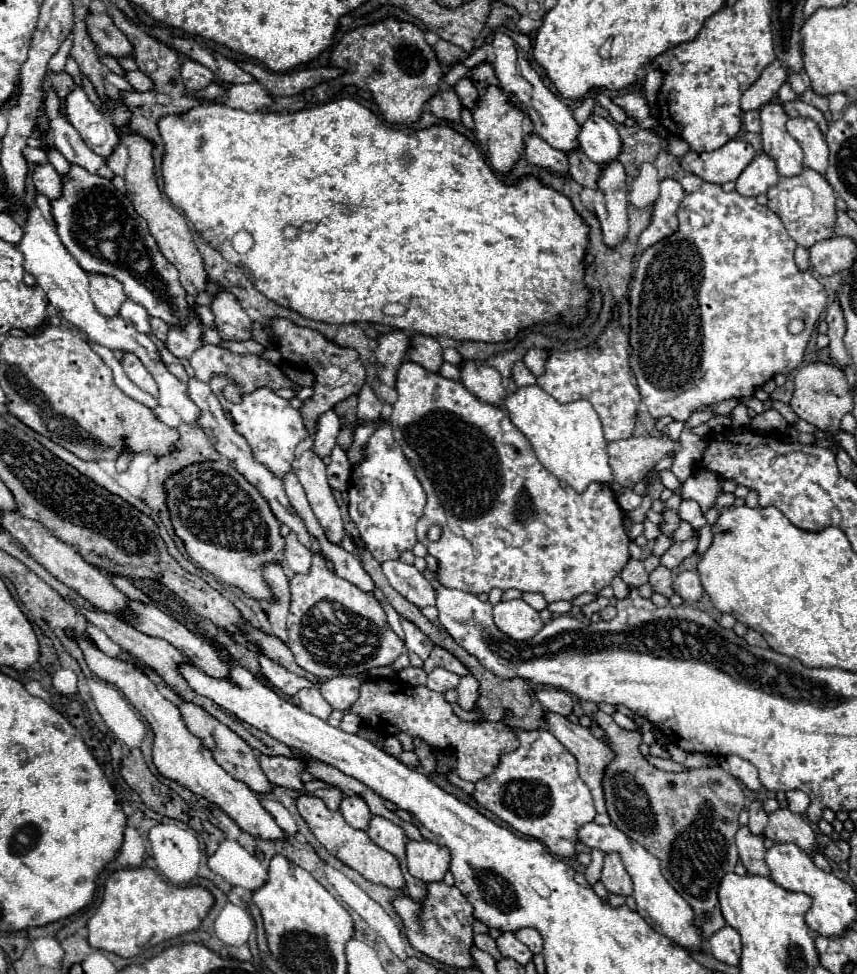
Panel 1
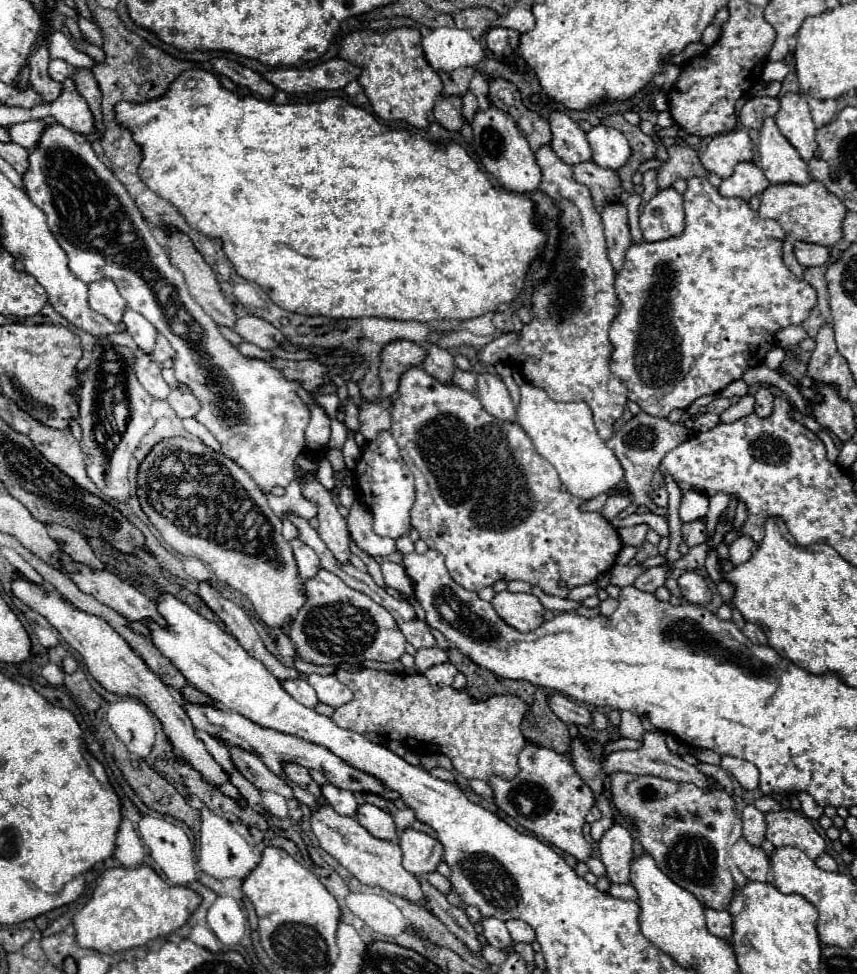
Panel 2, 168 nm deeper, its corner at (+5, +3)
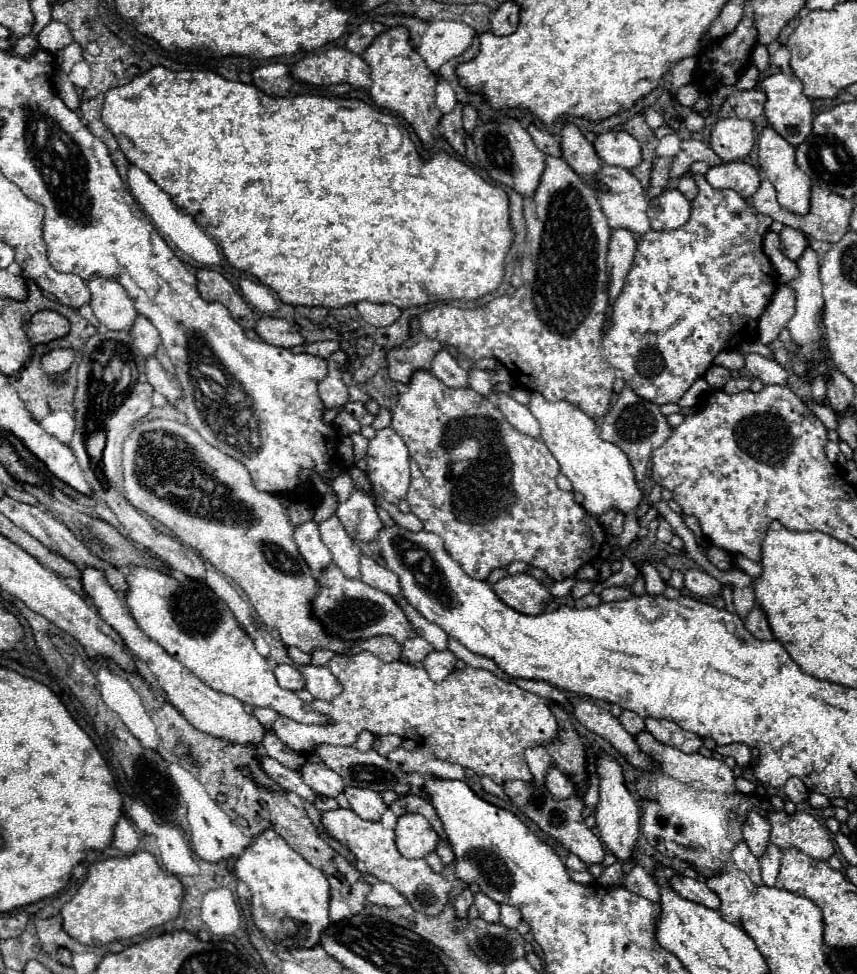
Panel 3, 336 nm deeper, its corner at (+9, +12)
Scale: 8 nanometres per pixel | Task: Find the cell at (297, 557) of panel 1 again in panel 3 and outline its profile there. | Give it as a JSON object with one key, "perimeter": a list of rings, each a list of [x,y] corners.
{"perimeter":[[[310,520],[302,526],[296,526],[294,538],[296,538],[302,558],[306,560],[306,564],[310,566],[310,570],[314,574],[320,574],[332,562],[332,554],[326,548],[326,544],[320,540],[320,532],[318,532],[316,522]]]}

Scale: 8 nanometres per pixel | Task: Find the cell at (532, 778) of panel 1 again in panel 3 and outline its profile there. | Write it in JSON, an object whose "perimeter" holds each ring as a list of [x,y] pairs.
{"perimeter":[[[534,746],[534,748],[528,748],[524,752],[526,756],[526,762],[530,766],[530,772],[534,774],[534,780],[532,782],[520,782],[520,780],[512,780],[512,782],[506,782],[504,784],[504,792],[512,798],[512,802],[530,818],[534,820],[548,836],[556,838],[558,842],[562,842],[572,854],[576,854],[582,862],[586,864],[602,864],[604,860],[604,846],[600,842],[600,838],[586,826],[584,818],[582,818],[582,808],[584,808],[584,802],[578,794],[572,794],[568,800],[554,800],[552,794],[548,794],[548,790],[544,788],[544,776],[552,764],[552,758],[548,754],[548,750],[544,746]]]}

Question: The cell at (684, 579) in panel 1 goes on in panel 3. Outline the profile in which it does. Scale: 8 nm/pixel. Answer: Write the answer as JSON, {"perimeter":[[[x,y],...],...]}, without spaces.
{"perimeter":[[[688,570],[684,574],[684,586],[696,596],[716,596],[722,594],[722,584],[706,574],[704,570]]]}

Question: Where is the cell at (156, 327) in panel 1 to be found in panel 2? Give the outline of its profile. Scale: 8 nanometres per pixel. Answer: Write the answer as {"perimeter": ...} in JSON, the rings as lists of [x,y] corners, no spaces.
{"perimeter":[[[158,333],[158,341],[156,341],[156,349],[154,349],[154,353],[152,353],[152,359],[154,359],[156,363],[164,363],[164,361],[168,361],[168,359],[172,359],[172,357],[174,357],[172,345],[168,343],[168,339],[164,339],[164,335]]]}

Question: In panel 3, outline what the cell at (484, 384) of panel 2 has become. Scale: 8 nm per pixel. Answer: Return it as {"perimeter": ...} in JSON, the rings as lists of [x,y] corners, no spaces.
{"perimeter":[[[498,394],[494,398],[496,406],[500,408],[500,412],[506,416],[506,420],[522,434],[528,434],[532,438],[540,438],[540,426],[538,420],[532,416],[532,412],[528,410],[528,406],[518,404],[512,396],[508,394]]]}

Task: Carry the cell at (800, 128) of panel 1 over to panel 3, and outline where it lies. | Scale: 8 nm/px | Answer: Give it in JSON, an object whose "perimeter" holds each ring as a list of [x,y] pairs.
{"perimeter":[[[778,72],[762,80],[762,90],[766,92],[766,104],[764,104],[764,114],[768,118],[768,124],[792,146],[798,146],[806,140],[806,136],[812,132],[812,102],[810,98],[804,96],[802,92],[802,82],[794,74]]]}

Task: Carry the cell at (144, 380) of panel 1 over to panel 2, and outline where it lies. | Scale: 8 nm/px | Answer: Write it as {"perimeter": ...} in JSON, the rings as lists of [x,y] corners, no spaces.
{"perimeter":[[[138,355],[134,361],[134,373],[142,387],[156,399],[166,399],[170,393],[170,387],[162,379],[162,367],[152,361],[150,355]]]}

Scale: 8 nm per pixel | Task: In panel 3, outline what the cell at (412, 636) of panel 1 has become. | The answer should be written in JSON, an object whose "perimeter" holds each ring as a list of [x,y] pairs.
{"perimeter":[[[396,598],[396,602],[400,602],[400,606],[404,606],[404,612],[406,612],[408,620],[412,622],[412,628],[418,636],[426,638],[434,646],[434,650],[446,650],[448,634],[440,626],[428,622],[424,616],[420,616],[416,610],[412,610],[412,606],[408,606],[408,602],[404,602],[404,598]]]}

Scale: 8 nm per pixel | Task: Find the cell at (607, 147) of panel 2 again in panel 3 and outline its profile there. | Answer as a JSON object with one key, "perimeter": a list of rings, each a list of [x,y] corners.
{"perimeter":[[[624,130],[598,136],[594,142],[594,148],[596,148],[598,158],[610,166],[620,166],[620,168],[632,170],[642,162],[640,142]]]}

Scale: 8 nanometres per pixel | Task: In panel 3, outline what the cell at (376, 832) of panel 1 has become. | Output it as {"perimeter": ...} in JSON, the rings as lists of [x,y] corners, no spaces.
{"perimeter":[[[346,786],[344,796],[348,798],[350,808],[364,820],[380,820],[380,816],[388,808],[382,800],[382,794],[374,792],[374,790],[368,790],[368,788]]]}

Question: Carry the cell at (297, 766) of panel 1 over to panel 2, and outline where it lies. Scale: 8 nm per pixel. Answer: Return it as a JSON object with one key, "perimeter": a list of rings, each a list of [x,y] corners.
{"perimeter":[[[190,703],[186,705],[186,713],[188,713],[188,717],[190,717],[190,721],[194,723],[196,729],[206,731],[206,733],[210,733],[210,735],[216,735],[216,737],[220,737],[220,739],[222,739],[224,743],[228,743],[228,745],[238,745],[238,747],[242,747],[242,749],[258,755],[258,757],[262,759],[262,763],[264,763],[274,775],[278,775],[280,779],[286,781],[286,785],[292,787],[294,797],[296,797],[300,803],[306,803],[310,809],[316,809],[318,799],[316,799],[312,793],[308,793],[306,789],[298,787],[296,783],[292,783],[292,781],[286,777],[286,773],[284,773],[284,763],[298,763],[298,765],[302,765],[302,767],[306,767],[306,769],[318,769],[318,771],[322,771],[322,773],[326,775],[328,783],[332,783],[332,785],[336,785],[336,787],[340,787],[340,789],[348,789],[348,791],[352,791],[352,793],[382,793],[382,789],[384,789],[382,783],[380,783],[376,777],[366,775],[366,773],[350,767],[348,763],[344,763],[340,757],[336,757],[336,755],[334,755],[332,751],[328,751],[326,747],[308,743],[308,741],[304,741],[304,739],[300,739],[300,737],[294,737],[294,735],[284,735],[284,733],[278,733],[278,731],[274,731],[274,729],[260,727],[260,725],[252,723],[250,719],[238,715],[238,713],[228,713],[226,709],[216,707],[216,705],[212,705],[212,707],[196,707],[196,705],[190,705]]]}

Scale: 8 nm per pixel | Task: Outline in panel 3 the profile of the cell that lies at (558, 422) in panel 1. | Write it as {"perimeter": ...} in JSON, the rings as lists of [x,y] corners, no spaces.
{"perimeter":[[[530,392],[530,412],[540,422],[542,430],[542,442],[548,446],[552,456],[558,460],[560,470],[568,480],[572,482],[574,490],[584,494],[582,508],[590,516],[600,516],[606,510],[614,508],[624,514],[624,532],[618,538],[612,538],[610,542],[614,546],[628,546],[640,532],[638,522],[638,506],[644,500],[644,492],[638,488],[638,482],[634,478],[634,470],[630,466],[628,456],[612,442],[604,442],[598,436],[598,428],[592,418],[588,418],[578,406],[572,406],[566,400],[560,402],[546,402],[542,394]]]}

